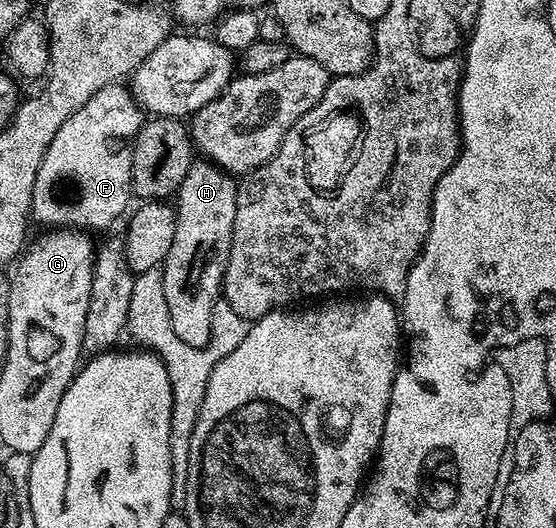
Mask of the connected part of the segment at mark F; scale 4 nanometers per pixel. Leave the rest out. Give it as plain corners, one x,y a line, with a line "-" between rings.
116,82
100,89
100,93
92,93
92,97
88,97
88,101
84,101
84,105
80,105
64,125
60,125
56,137
52,137
52,145
48,145
44,153
44,161
40,161
36,185
32,185
30,213
33,222
43,223
41,226
46,229
85,229
95,233
112,226
122,214
125,216
132,200
132,153
124,148
133,140
143,122
144,112
134,100
134,92
129,86

